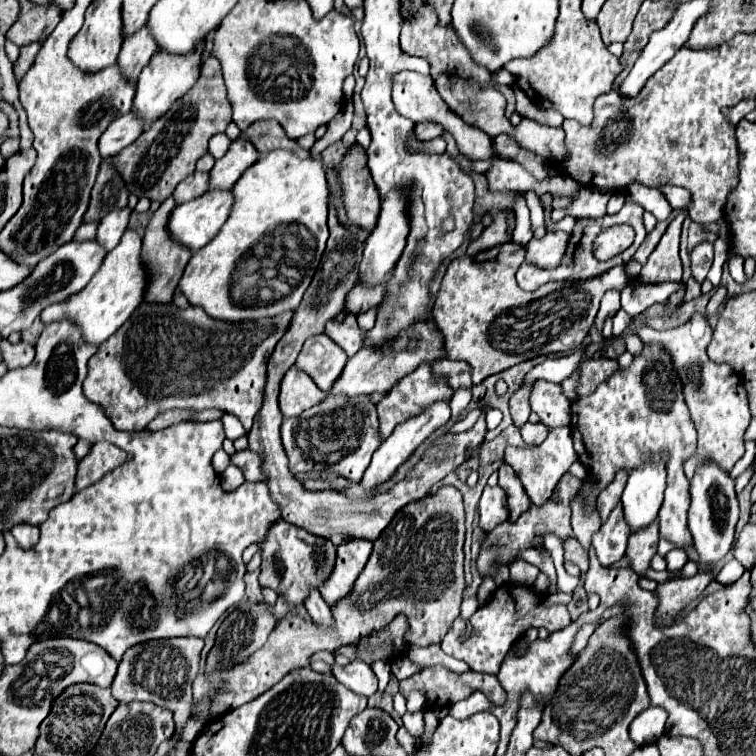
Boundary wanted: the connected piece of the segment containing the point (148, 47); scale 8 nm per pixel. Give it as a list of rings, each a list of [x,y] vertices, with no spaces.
[[[148,27],[138,29],[136,33],[128,35],[122,45],[122,53],[118,55],[118,67],[122,69],[122,75],[136,79],[138,73],[146,67],[150,57],[156,53],[158,45],[154,37],[150,35]]]

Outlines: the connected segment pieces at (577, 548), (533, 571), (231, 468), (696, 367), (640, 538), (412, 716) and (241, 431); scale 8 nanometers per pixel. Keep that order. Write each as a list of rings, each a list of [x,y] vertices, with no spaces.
[[[576,539],[564,541],[564,551],[566,551],[564,559],[576,563],[582,569],[582,573],[586,573],[586,569],[588,569],[588,551]]]
[[[516,559],[510,565],[510,580],[512,584],[532,586],[535,582],[540,570],[524,561],[523,559]]]
[[[228,465],[226,471],[220,475],[220,479],[222,479],[222,489],[224,491],[234,491],[244,483],[242,471],[236,465]]]
[[[696,313],[688,323],[676,329],[656,331],[644,325],[644,327],[638,327],[634,333],[644,343],[660,343],[674,357],[674,367],[682,377],[684,397],[698,431],[698,447],[696,447],[696,453],[684,461],[684,475],[692,477],[698,461],[704,461],[706,457],[712,457],[712,461],[718,461],[722,469],[730,471],[734,463],[744,455],[744,433],[750,423],[750,409],[748,409],[742,375],[736,373],[726,363],[722,365],[712,363],[706,355],[706,347],[712,339],[712,327],[708,325],[706,315]]]
[[[652,521],[646,529],[638,529],[630,535],[626,555],[630,557],[630,567],[642,575],[650,567],[650,559],[658,549],[658,521]]]
[[[422,711],[404,713],[404,715],[402,715],[402,723],[404,723],[404,727],[406,727],[416,739],[422,737],[422,733],[424,733],[424,713],[422,713]]]
[[[225,413],[222,416],[221,420],[224,426],[226,438],[234,441],[237,438],[247,434],[241,422],[235,415]]]

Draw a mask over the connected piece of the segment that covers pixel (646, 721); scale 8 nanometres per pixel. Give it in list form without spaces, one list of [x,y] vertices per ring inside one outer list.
[[[662,707],[644,709],[630,725],[630,737],[636,737],[638,745],[656,743],[664,735],[668,713]]]

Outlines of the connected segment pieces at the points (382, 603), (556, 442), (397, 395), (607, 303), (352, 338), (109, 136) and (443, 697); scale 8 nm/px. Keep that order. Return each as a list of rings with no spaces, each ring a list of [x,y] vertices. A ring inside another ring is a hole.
[[[442,487],[438,493],[414,505],[406,505],[374,541],[370,559],[354,581],[352,593],[330,607],[334,617],[332,627],[316,625],[304,621],[296,613],[288,613],[278,619],[266,645],[252,657],[232,669],[198,673],[194,679],[194,705],[206,699],[210,703],[208,719],[216,719],[256,699],[292,669],[306,667],[310,655],[318,651],[334,653],[342,645],[358,645],[362,637],[382,631],[400,613],[408,619],[406,643],[422,647],[440,643],[446,629],[450,629],[460,615],[466,587],[462,571],[464,535],[462,495],[454,487]]]
[[[568,427],[550,429],[544,443],[538,445],[538,447],[532,447],[532,449],[506,447],[506,451],[504,451],[504,463],[514,469],[514,473],[522,481],[522,487],[524,487],[526,495],[530,497],[530,501],[534,501],[534,505],[544,505],[546,503],[546,499],[552,495],[558,479],[568,471],[568,467],[574,461],[578,461],[578,457],[576,457],[576,451],[572,447],[572,437],[570,437]]]
[[[430,363],[420,365],[414,373],[410,373],[402,381],[398,381],[398,385],[394,385],[394,389],[390,389],[388,395],[378,403],[378,419],[380,419],[380,435],[382,435],[382,439],[386,439],[394,431],[394,427],[398,423],[406,421],[408,417],[418,415],[430,403],[448,401],[452,395],[454,395],[454,391],[446,385],[446,381],[444,379],[436,379],[432,375],[432,365]]]
[[[612,289],[612,291],[608,291],[608,293],[602,297],[600,311],[598,311],[598,315],[596,315],[596,327],[598,327],[598,331],[602,331],[602,325],[604,325],[606,317],[608,317],[610,313],[616,313],[618,309],[620,309],[620,291]]]
[[[350,313],[350,317],[346,317],[346,321],[342,321],[342,325],[334,325],[334,319],[330,319],[326,323],[326,331],[324,331],[334,343],[338,343],[344,353],[348,357],[354,357],[358,349],[362,349],[362,341],[366,339],[366,333],[358,327],[356,323],[356,315]]]
[[[134,111],[118,117],[114,123],[110,123],[106,133],[102,133],[100,137],[98,147],[100,147],[102,159],[114,157],[118,151],[134,143],[142,135],[142,131],[144,131],[144,123],[138,119]]]
[[[434,665],[434,667],[426,667],[422,673],[406,679],[406,681],[400,681],[400,693],[402,695],[408,695],[412,689],[418,689],[424,697],[426,697],[426,703],[428,707],[432,709],[440,709],[440,707],[446,707],[446,705],[452,705],[456,701],[462,701],[466,697],[470,697],[474,691],[482,691],[490,701],[494,701],[496,705],[502,705],[502,701],[506,699],[506,693],[504,689],[498,685],[498,679],[496,675],[488,675],[488,673],[476,673],[476,671],[468,671],[468,673],[452,673],[448,671],[446,667],[442,665]]]

